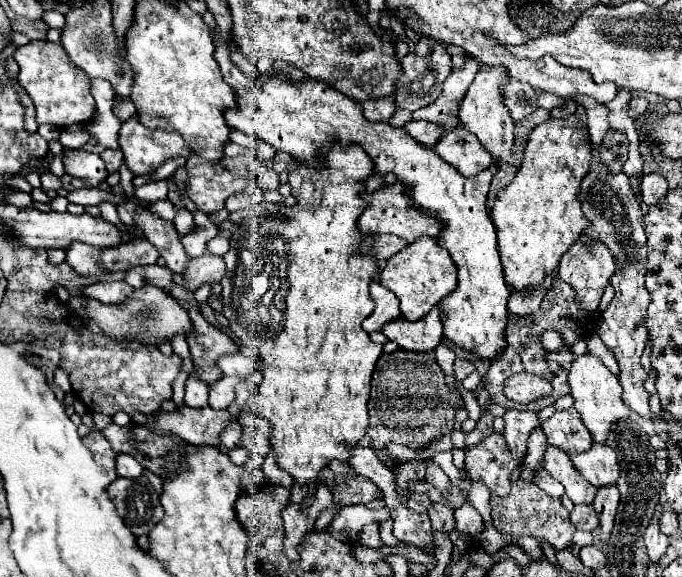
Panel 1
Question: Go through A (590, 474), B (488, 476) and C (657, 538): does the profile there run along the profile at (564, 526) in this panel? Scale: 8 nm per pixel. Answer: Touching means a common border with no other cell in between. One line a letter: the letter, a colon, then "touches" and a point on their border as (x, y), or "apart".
A: apart
B: touches (503, 496)
C: apart

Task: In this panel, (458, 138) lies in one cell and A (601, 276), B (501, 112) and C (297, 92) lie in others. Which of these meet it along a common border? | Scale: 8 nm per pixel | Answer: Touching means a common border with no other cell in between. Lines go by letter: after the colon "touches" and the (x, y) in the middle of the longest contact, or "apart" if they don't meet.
A: apart
B: touches (480, 143)
C: touches (456, 169)

